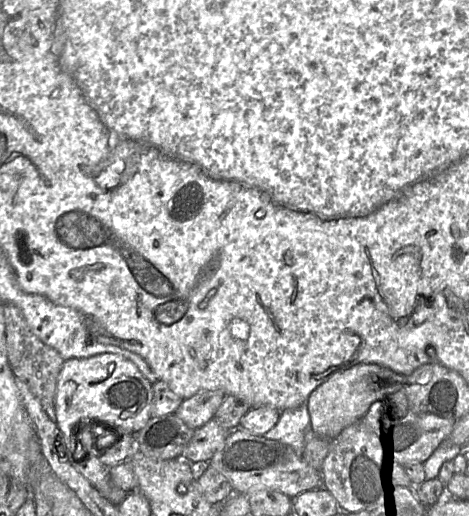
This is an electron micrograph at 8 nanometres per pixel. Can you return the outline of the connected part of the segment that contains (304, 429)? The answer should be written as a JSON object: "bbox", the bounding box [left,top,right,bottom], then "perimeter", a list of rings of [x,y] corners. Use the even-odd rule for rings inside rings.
{"bbox":[263,404,310,456],"perimeter":[[[304,404],[298,408],[280,411],[278,421],[263,437],[288,445],[301,456],[309,430],[310,418]]]}

